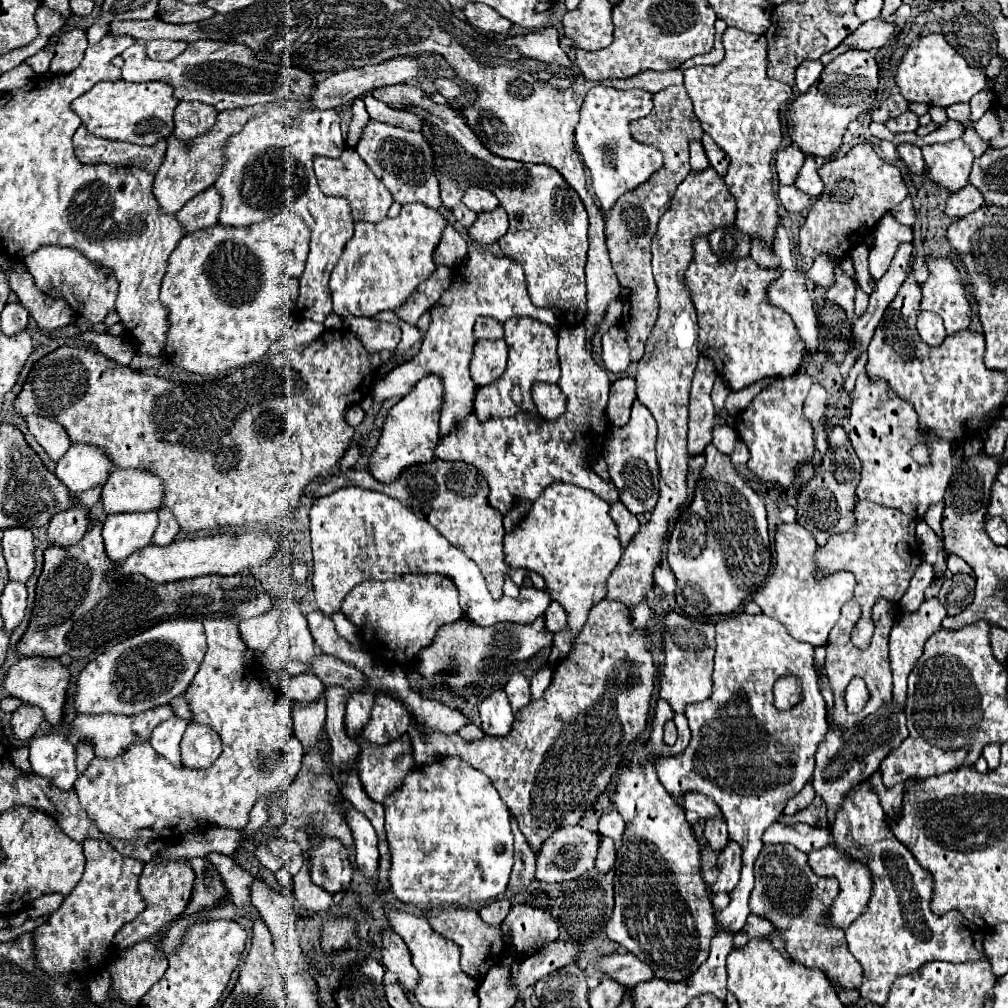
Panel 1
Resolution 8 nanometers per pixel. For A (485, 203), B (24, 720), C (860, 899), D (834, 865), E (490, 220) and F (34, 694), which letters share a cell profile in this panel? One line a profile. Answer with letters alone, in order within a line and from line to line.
A
B
C D
E
F

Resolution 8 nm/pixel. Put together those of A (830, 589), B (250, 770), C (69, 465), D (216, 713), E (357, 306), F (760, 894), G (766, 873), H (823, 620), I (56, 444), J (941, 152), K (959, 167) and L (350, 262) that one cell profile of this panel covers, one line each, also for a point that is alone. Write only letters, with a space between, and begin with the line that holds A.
A H
B D
C
E L
F G
I
J K

